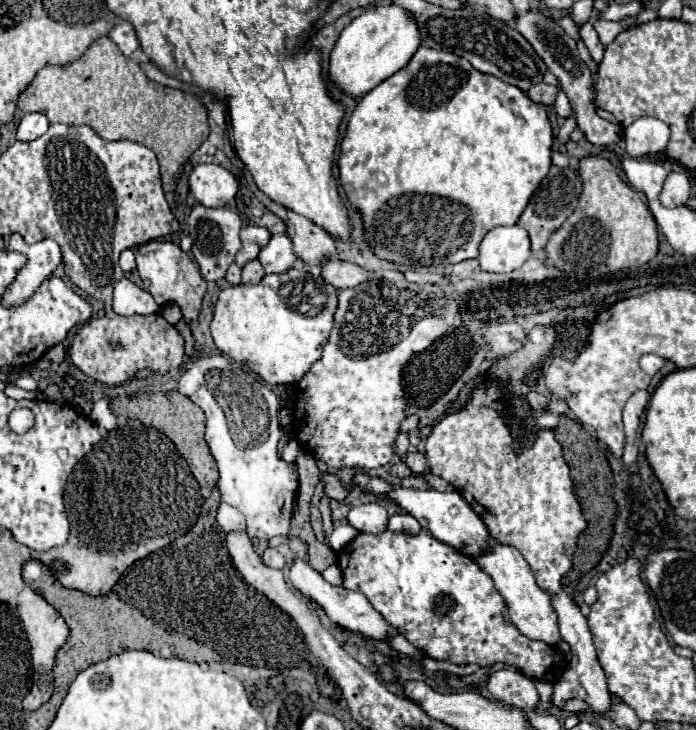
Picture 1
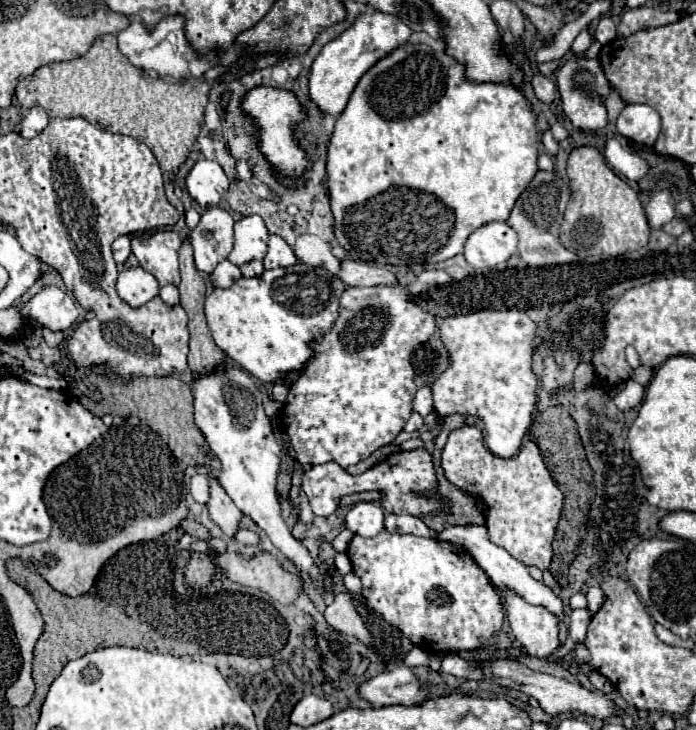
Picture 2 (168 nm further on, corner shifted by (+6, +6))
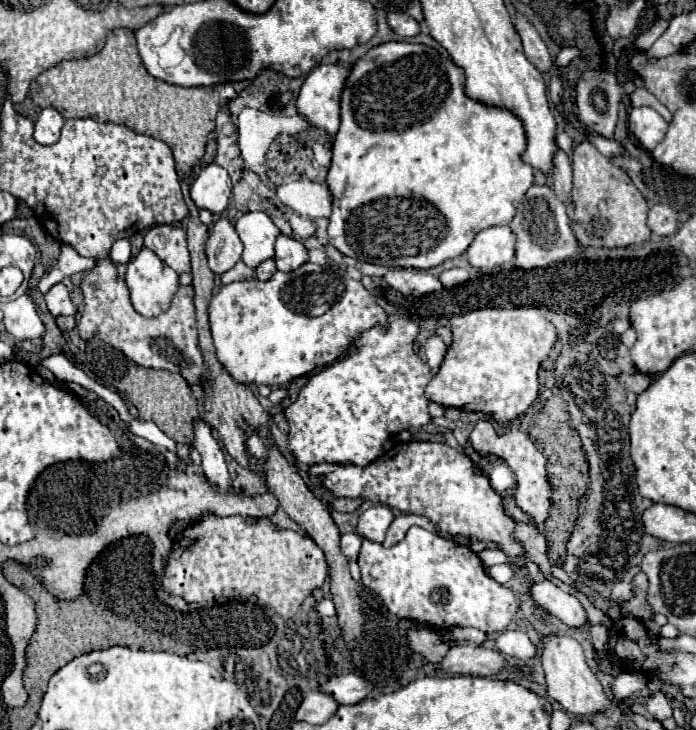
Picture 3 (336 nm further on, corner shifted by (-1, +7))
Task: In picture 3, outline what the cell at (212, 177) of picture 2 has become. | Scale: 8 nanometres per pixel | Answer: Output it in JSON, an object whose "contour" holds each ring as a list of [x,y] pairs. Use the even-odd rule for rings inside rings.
{"contour":[[[210,163],[202,169],[190,187],[190,197],[198,209],[208,209],[214,215],[226,211],[232,195],[232,181],[224,167]]]}

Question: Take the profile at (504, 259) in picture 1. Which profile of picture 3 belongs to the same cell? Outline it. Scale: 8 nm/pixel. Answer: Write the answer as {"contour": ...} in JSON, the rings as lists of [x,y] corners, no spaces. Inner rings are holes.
{"contour":[[[488,227],[480,231],[466,251],[466,259],[472,267],[496,267],[514,259],[516,237],[508,227]]]}

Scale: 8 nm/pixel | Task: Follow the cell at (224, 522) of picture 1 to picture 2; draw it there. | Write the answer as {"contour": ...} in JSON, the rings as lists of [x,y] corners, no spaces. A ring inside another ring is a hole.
{"contour":[[[195,474],[195,476],[191,478],[191,494],[193,494],[193,498],[195,498],[197,502],[209,504],[211,494],[209,494],[209,482],[207,482],[205,476]]]}

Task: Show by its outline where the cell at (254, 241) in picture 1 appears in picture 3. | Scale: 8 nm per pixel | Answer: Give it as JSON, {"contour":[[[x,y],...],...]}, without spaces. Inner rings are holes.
{"contour":[[[254,211],[244,213],[236,219],[236,233],[240,241],[244,243],[242,261],[256,269],[262,261],[274,257],[274,241],[280,233],[280,229],[272,223],[268,213]]]}

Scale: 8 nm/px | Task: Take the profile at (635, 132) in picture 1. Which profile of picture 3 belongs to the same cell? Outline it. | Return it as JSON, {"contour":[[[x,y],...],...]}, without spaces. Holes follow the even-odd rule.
{"contour":[[[634,107],[628,115],[628,127],[646,151],[652,151],[668,131],[668,123],[652,107]]]}

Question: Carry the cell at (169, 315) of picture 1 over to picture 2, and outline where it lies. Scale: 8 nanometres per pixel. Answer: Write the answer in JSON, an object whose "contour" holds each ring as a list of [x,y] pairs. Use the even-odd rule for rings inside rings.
{"contour":[[[163,286],[159,290],[159,298],[167,304],[167,306],[177,306],[179,304],[179,290],[175,286]]]}

